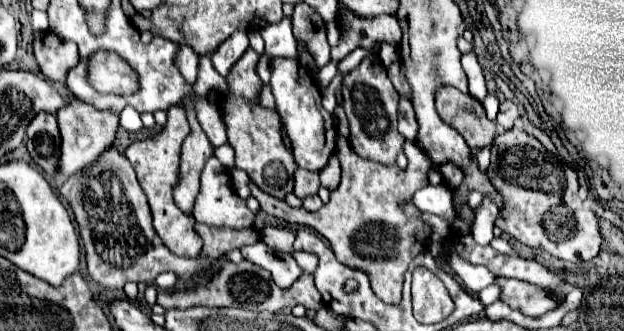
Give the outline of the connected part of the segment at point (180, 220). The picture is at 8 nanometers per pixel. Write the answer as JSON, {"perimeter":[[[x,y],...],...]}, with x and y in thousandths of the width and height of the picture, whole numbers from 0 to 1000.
{"perimeter":[[[274,320],[268,332],[268,372],[263,393],[237,423],[212,429],[199,465],[212,489],[218,526],[221,526],[221,544],[237,592],[240,634],[247,653],[247,689],[253,701],[256,725],[263,731],[263,743],[269,743],[272,761],[279,761],[285,773],[308,779],[308,773],[321,767],[324,725],[311,701],[308,653],[295,647],[276,604],[276,568],[287,541],[288,453],[292,429],[301,405],[304,405],[304,381],[301,381],[296,332],[288,320]]]}

